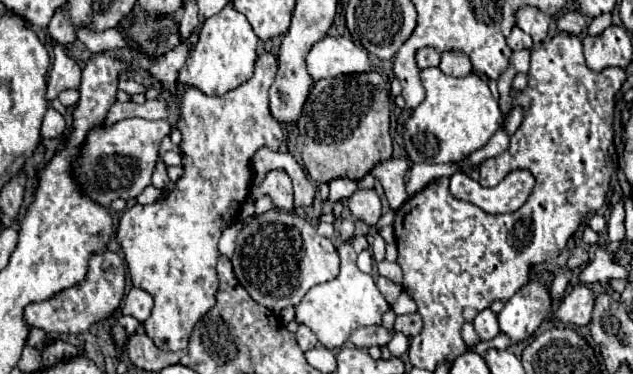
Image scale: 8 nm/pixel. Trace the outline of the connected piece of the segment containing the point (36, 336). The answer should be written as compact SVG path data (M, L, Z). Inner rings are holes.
M32 328L30 330L30 336L28 336L28 344L30 346L42 346L42 344L46 344L46 340L50 342L52 338L44 330L40 330L40 328Z

